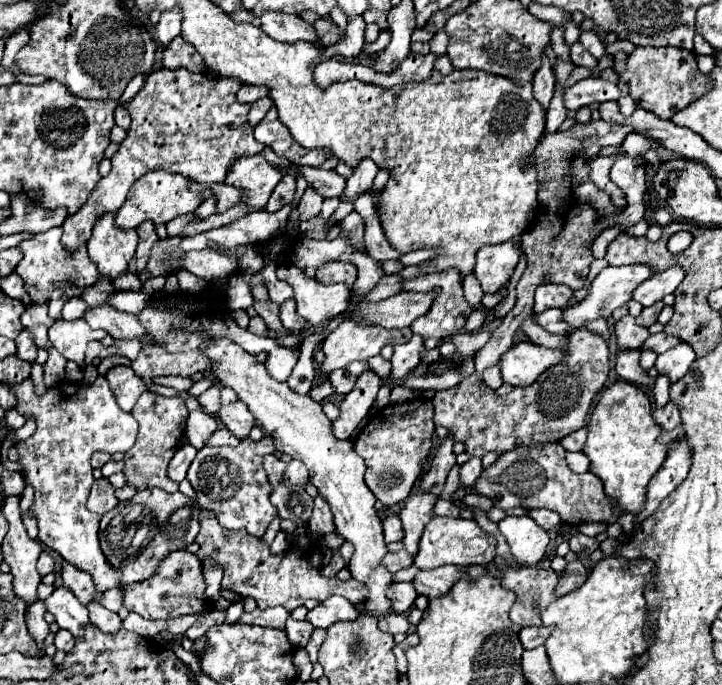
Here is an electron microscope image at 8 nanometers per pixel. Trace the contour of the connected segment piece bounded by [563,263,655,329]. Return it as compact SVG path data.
M633 263L633 265L619 265L619 267L605 267L597 277L595 281L591 283L589 287L589 293L583 301L571 305L569 309L565 309L565 321L567 323L575 323L573 329L579 329L585 321L591 321L591 319L599 319L599 317L605 317L609 319L613 309L625 305L631 297L633 297L633 291L639 283L643 283L645 279L649 279L651 275L655 273L655 269L647 263Z

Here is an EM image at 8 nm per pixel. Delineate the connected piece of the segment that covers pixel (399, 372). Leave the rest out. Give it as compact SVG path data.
M413 335L407 343L393 345L391 381L397 381L397 379L405 377L421 361L421 349L423 349L421 335Z

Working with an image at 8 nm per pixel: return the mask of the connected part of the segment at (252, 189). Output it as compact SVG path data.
M261 153L253 157L241 157L233 163L233 171L229 171L225 183L233 187L241 187L245 191L243 201L251 209L261 209L271 197L275 185L281 181L281 171L271 165Z

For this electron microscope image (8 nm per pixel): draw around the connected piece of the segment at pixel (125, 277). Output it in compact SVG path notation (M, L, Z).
M127 271L127 273L119 275L117 281L113 281L113 285L115 285L115 289L119 289L119 291L123 291L123 289L135 289L135 291L137 291L137 289L141 287L141 281L137 279L137 273Z

